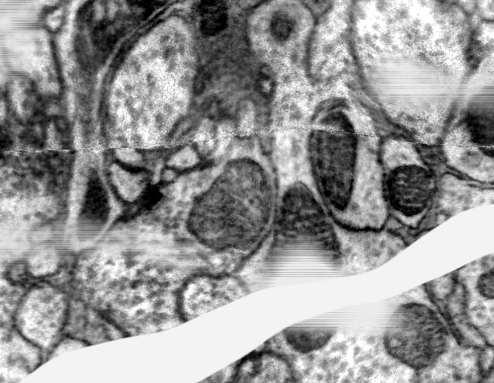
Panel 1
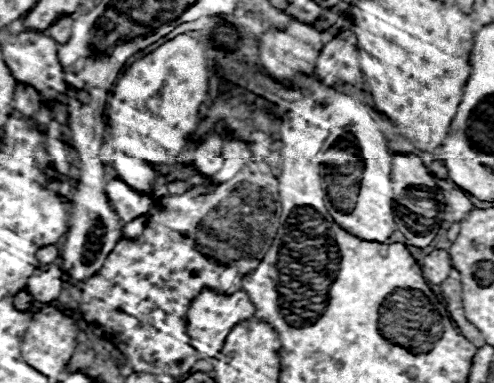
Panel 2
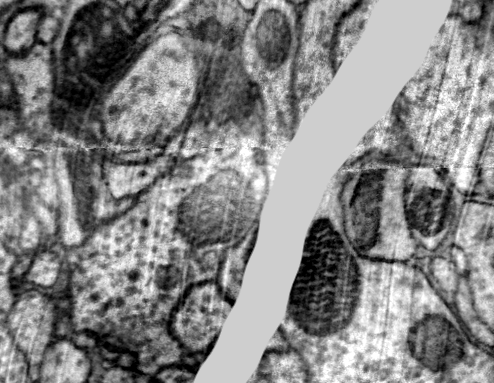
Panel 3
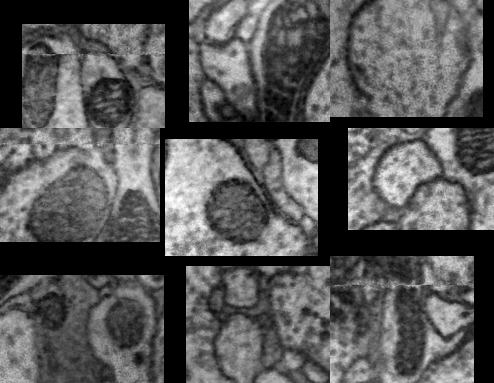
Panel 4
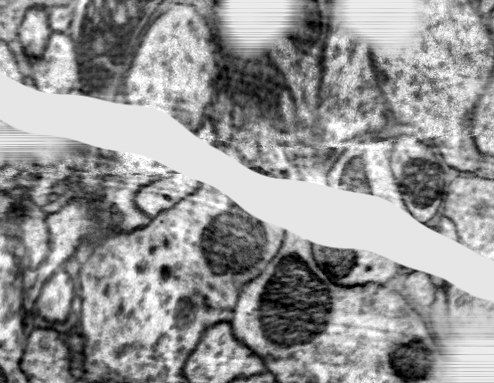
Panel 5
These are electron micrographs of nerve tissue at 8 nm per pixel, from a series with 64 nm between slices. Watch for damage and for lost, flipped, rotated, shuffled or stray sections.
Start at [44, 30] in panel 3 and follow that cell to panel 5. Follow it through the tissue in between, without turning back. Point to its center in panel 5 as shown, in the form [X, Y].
[60, 18]

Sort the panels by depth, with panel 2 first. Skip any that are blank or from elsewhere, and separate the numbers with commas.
2, 1, 4, 3, 5

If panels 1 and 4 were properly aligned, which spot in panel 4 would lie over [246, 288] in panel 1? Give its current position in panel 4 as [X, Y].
[436, 152]

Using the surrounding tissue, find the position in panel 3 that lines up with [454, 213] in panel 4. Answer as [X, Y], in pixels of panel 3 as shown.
[292, 376]

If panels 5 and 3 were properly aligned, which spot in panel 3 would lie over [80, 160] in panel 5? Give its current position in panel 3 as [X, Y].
[65, 133]

